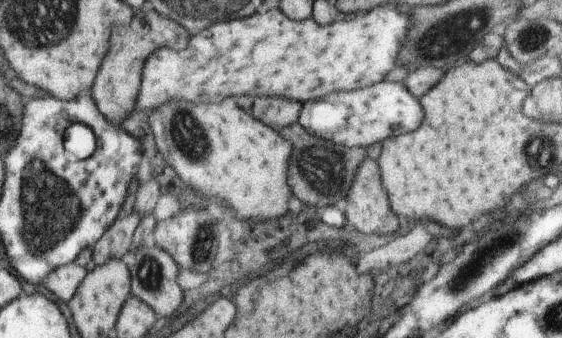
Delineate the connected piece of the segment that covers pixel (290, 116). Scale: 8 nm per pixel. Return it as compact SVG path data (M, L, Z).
M256 98L252 114L255 119L274 130L280 130L299 122L302 107L300 102L290 102L282 98Z

